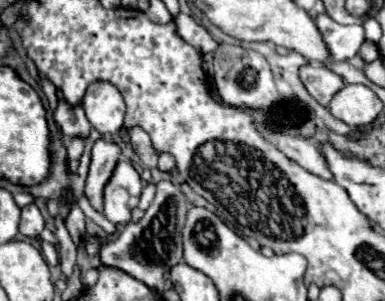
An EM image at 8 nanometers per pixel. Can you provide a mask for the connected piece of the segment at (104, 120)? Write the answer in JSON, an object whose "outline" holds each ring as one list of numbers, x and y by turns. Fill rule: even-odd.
{"outline":[[108,81,90,83,84,93,82,107,84,107,86,117,92,123,92,127,96,131,100,131,102,135,106,135,106,133,114,135,120,131,126,105,124,105,120,91,112,83,108,83]]}

